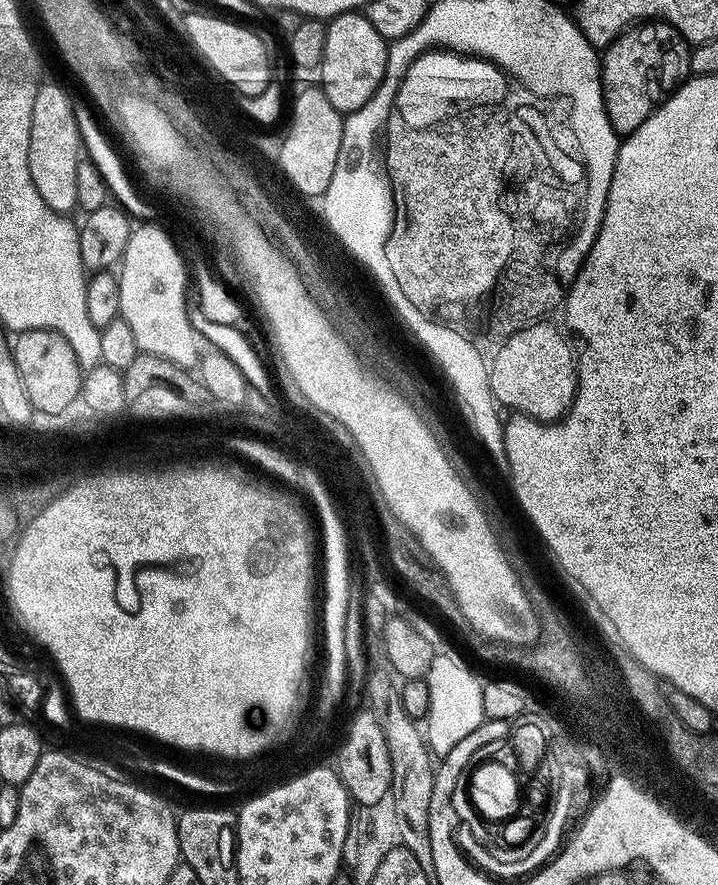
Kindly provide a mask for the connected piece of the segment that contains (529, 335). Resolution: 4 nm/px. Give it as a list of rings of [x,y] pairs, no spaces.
[[[550,322],[524,328],[501,348],[495,363],[498,377],[491,385],[501,407],[529,416],[540,423],[559,423],[570,413],[579,388],[579,361],[575,349]]]

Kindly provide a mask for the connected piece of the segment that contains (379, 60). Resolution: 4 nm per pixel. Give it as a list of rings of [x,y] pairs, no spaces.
[[[359,11],[337,16],[328,24],[326,54],[320,63],[318,77],[320,76],[319,83],[334,110],[343,114],[355,114],[371,104],[374,94],[378,94],[386,78],[389,47],[389,41],[384,40],[382,34],[374,30],[367,15]]]

